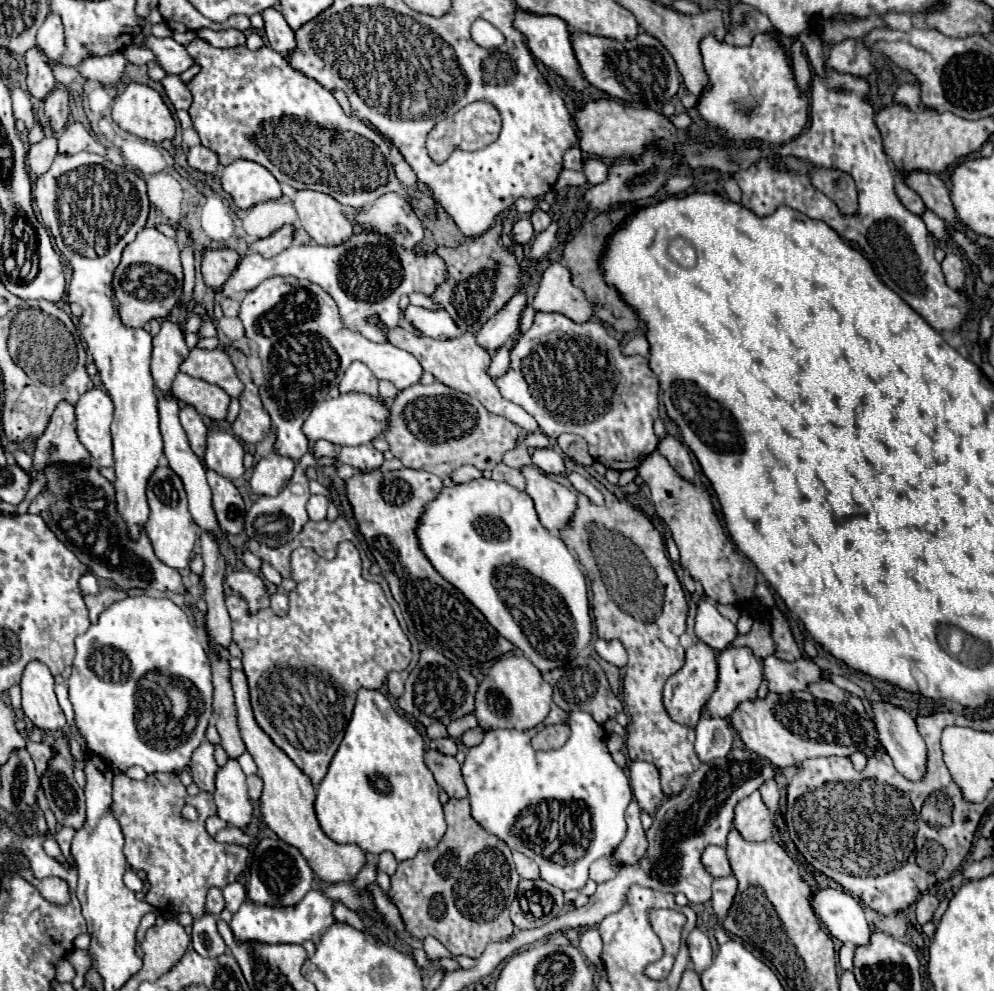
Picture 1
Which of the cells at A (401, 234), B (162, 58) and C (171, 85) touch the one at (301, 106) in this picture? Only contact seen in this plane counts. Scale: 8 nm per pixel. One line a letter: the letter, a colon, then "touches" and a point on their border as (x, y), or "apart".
A: touches (377, 198)
B: touches (190, 54)
C: touches (191, 95)

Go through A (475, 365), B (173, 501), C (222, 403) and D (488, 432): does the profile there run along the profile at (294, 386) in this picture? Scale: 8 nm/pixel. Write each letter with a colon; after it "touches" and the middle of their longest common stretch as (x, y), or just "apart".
A: touches (409, 353)
B: apart
C: apart
D: touches (409, 387)

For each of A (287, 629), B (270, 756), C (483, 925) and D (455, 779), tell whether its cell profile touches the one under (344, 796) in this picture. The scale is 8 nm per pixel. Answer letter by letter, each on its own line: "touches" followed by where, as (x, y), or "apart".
A: touches (345, 729)
B: touches (327, 835)
C: touches (437, 842)
D: touches (430, 770)

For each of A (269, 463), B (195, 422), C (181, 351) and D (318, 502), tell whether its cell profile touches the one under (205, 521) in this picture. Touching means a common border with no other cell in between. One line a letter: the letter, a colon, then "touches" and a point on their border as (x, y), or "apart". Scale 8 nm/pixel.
A: apart
B: touches (186, 436)
C: touches (165, 396)
D: apart

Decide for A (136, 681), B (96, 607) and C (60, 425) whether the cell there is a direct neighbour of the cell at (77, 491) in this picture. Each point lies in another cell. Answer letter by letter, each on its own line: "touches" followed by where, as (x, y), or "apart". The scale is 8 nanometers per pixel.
A: touches (165, 594)
B: touches (121, 589)
C: touches (71, 464)

